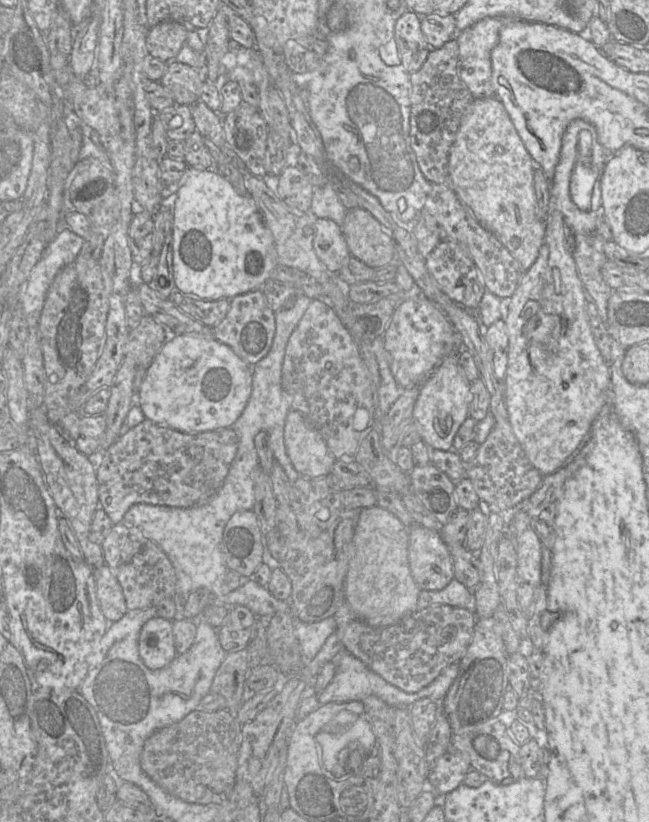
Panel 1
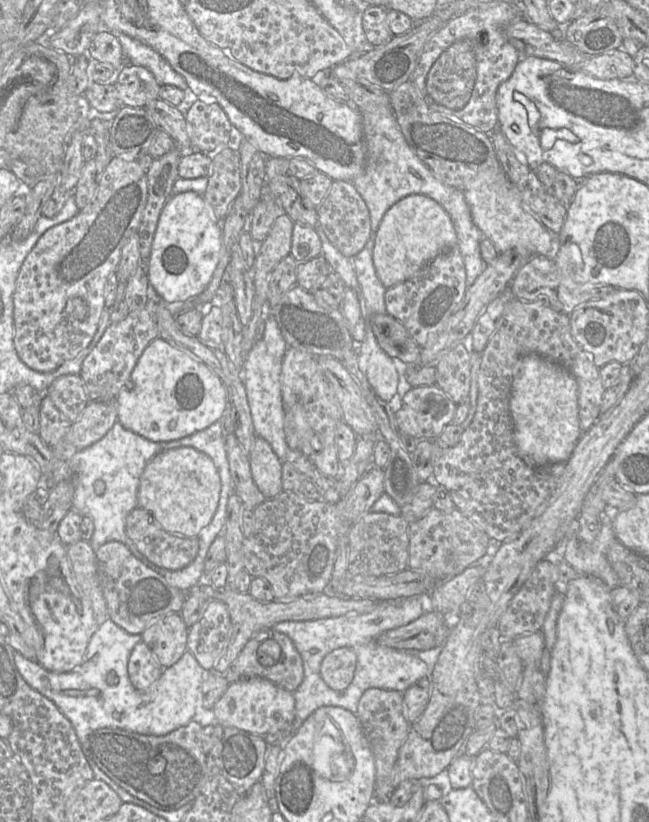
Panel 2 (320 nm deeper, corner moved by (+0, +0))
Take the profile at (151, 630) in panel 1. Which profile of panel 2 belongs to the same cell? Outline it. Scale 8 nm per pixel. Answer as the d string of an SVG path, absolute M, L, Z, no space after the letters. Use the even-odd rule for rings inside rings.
M144 642L134 646L128 660L128 675L137 690L147 690L160 677L163 669Z

